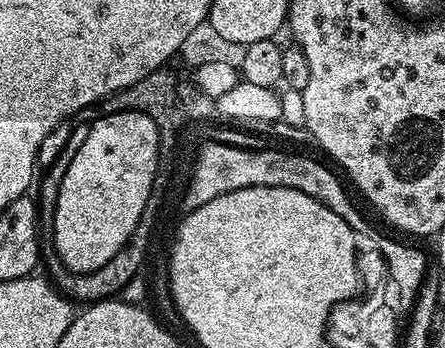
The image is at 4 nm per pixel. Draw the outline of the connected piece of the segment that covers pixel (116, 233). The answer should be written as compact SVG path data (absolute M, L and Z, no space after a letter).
M122 110L117 113L97 116L88 125L88 134L78 147L74 159L70 159L66 175L58 189L56 209L53 211L53 231L50 240L56 248L56 255L70 273L98 271L130 239L134 227L153 200L152 188L160 164L160 133L154 119L138 110Z

